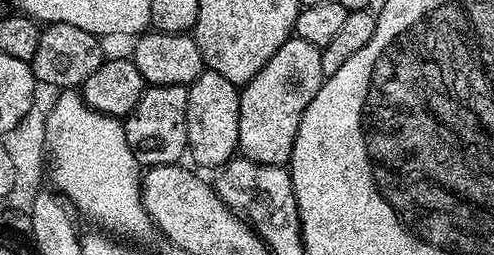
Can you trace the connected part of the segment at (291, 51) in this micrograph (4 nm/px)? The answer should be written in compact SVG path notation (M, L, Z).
M291 38L284 42L284 46L280 46L280 50L276 50L276 54L272 54L272 58L268 58L268 62L260 70L260 74L256 74L256 78L252 78L241 89L238 152L245 159L261 164L289 165L290 155L296 142L296 134L300 130L300 118L304 114L308 102L312 102L312 98L316 98L324 79L320 70L321 57L322 50L312 46L312 42Z

